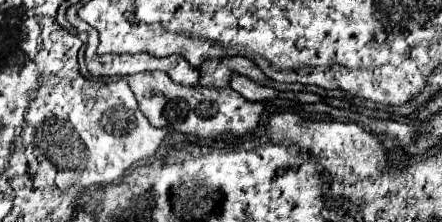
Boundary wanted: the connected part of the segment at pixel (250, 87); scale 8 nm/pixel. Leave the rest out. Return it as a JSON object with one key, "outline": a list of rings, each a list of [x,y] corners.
{"outline":[[[234,73],[234,77],[230,79],[230,87],[234,91],[238,91],[242,97],[250,99],[250,101],[266,101],[266,99],[276,97],[274,89],[264,87],[264,85],[258,85],[252,79],[248,79],[244,75],[238,75],[238,73]]]}

